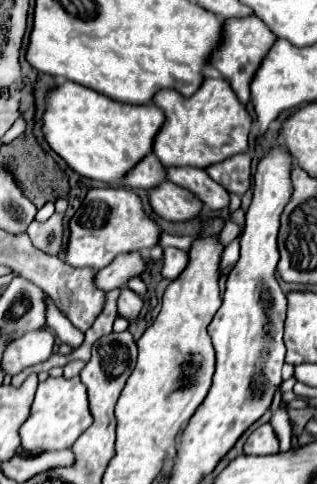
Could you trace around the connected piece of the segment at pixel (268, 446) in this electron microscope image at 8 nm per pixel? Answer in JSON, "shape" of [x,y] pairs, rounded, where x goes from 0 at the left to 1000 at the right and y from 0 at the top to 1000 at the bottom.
{"shape":[[[855,876],[817,880],[773,913],[773,938],[836,942],[836,938],[874,938],[874,934],[880,934],[880,905]]]}

